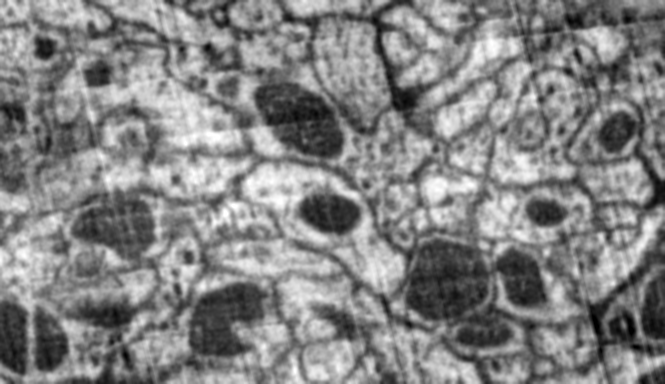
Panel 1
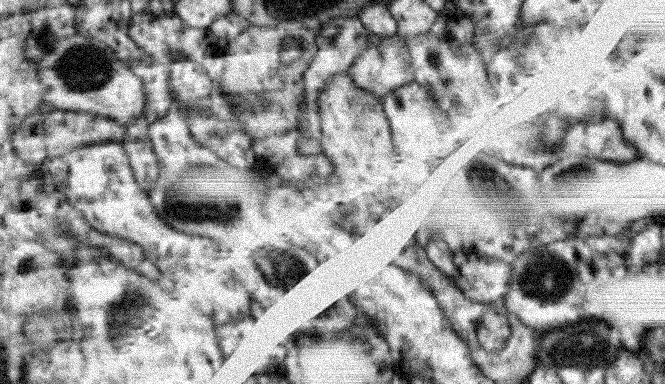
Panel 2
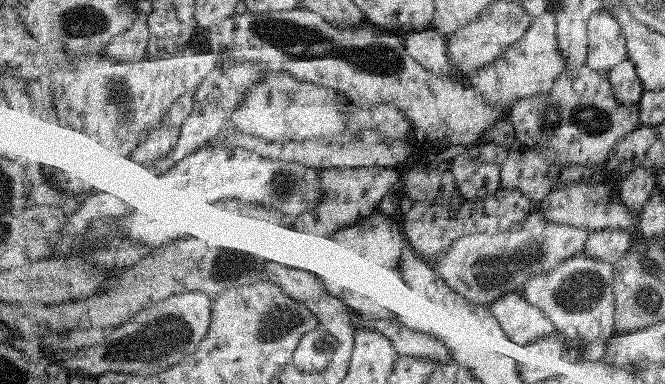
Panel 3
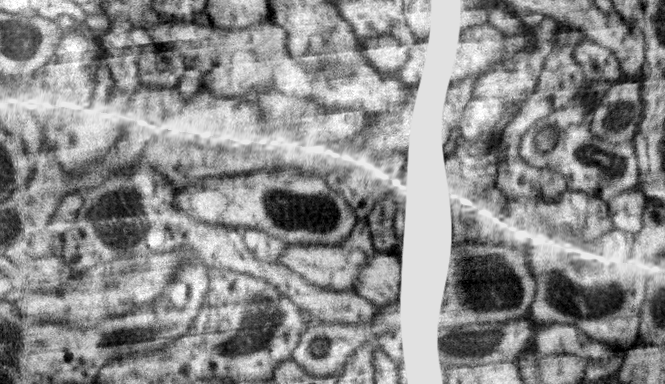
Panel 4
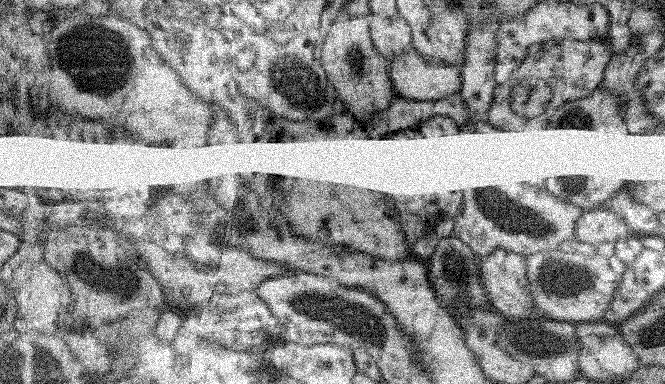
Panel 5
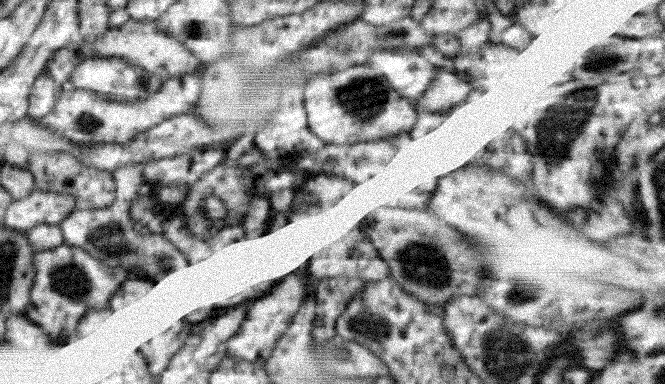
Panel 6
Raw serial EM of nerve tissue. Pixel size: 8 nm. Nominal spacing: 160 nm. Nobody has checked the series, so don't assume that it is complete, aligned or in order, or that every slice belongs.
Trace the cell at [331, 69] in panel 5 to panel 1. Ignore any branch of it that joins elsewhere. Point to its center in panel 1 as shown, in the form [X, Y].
[346, 52]

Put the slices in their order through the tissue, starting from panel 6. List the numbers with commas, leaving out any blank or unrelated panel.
6, 3, 4, 1, 5, 2

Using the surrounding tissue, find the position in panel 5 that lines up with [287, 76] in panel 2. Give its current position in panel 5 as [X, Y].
[312, 51]

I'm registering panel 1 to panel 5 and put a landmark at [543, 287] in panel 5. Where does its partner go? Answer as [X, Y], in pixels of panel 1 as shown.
[535, 278]

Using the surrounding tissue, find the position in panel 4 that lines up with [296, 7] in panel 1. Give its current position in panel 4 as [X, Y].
[274, 4]

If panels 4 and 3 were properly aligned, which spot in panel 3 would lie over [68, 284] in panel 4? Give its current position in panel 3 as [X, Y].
[67, 290]

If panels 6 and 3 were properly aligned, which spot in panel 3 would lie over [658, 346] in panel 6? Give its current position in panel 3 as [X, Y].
[18, 346]

